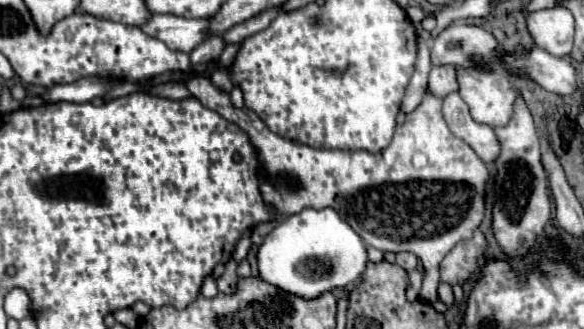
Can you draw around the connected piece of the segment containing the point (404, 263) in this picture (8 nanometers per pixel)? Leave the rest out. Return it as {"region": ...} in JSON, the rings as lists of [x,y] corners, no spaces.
{"region":[[[401,251],[397,253],[397,263],[405,269],[405,271],[413,271],[417,267],[417,257],[413,253],[407,253],[407,251]]]}

